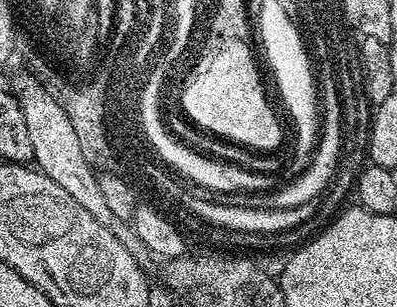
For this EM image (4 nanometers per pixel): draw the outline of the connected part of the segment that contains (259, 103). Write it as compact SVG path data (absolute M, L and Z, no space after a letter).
M236 41L222 43L220 47L218 52L194 63L194 74L183 80L180 107L184 115L191 118L194 125L203 126L205 132L246 149L280 149L281 124L269 105L261 72L253 57L254 49L239 50L240 44Z

